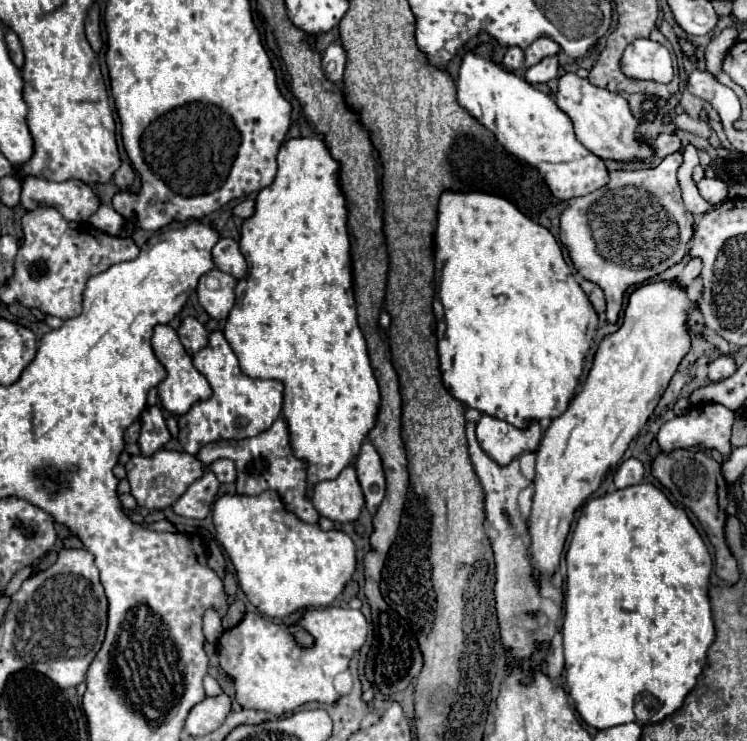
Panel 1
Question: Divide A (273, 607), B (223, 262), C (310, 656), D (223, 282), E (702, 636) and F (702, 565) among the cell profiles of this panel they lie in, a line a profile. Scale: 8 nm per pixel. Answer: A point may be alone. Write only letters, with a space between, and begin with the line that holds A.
A
B
C
D
E F

